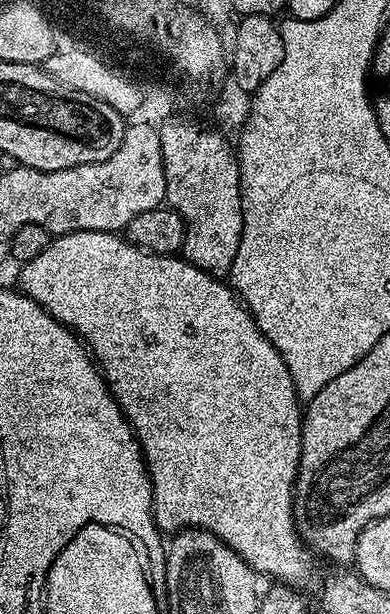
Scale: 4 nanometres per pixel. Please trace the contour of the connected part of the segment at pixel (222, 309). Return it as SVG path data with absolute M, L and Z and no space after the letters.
M79 229L76 233L60 233L48 240L45 248L20 268L23 270L19 273L19 281L23 284L20 285L22 292L33 298L50 317L66 325L89 350L143 451L147 476L151 481L151 511L160 530L178 531L190 527L209 531L224 541L256 574L263 576L264 573L267 577L275 577L271 579L276 582L299 587L311 573L313 557L295 532L293 520L293 480L297 468L296 450L301 442L301 409L291 386L291 376L279 353L263 338L263 333L230 284L181 258L179 255L160 255L139 249L115 231Z

